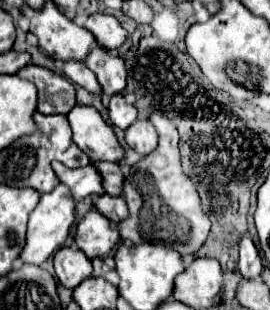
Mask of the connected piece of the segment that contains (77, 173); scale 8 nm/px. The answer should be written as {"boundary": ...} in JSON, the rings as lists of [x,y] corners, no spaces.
{"boundary":[[[54,161],[52,169],[58,175],[60,183],[64,183],[66,187],[70,187],[74,201],[80,201],[80,199],[84,199],[88,195],[100,195],[100,193],[104,193],[100,173],[92,165],[80,167],[80,169],[68,169],[62,163]]]}

